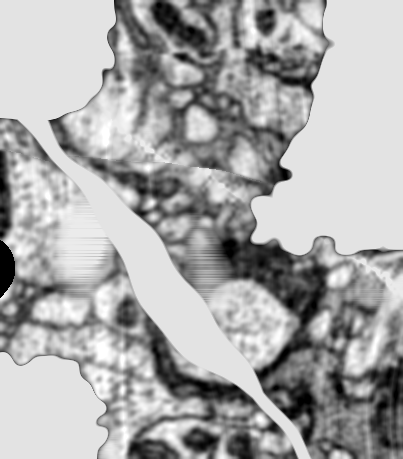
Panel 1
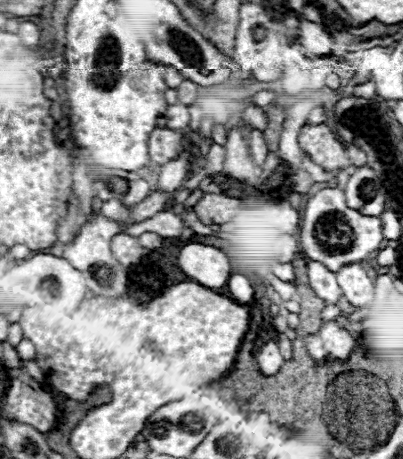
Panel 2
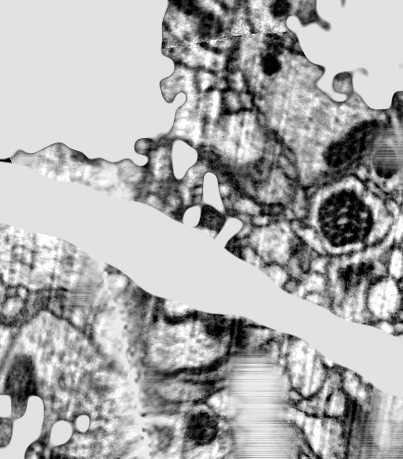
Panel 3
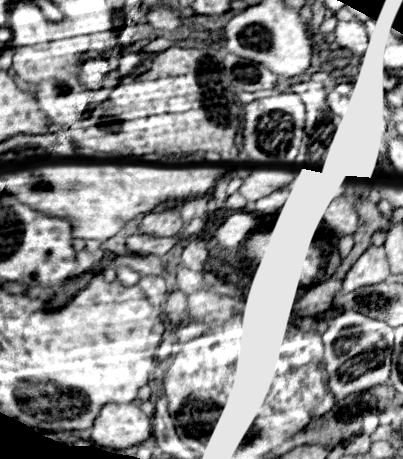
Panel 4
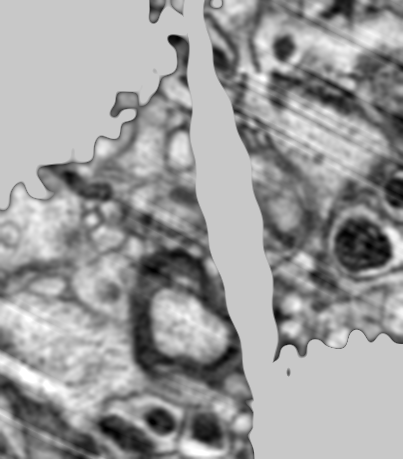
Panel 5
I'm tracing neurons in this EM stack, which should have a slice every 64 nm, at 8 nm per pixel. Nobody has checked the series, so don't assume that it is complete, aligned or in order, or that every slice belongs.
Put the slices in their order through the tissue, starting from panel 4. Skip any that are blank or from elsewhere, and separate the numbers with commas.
4, 3, 5, 1, 2

